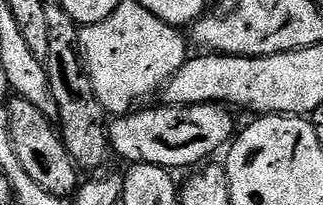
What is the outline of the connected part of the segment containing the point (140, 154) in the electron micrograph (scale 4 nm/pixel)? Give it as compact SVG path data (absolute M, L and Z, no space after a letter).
M222 104L156 105L156 109L140 108L116 116L110 122L109 136L116 158L124 157L131 165L156 165L172 171L190 170L202 166L211 159L206 157L213 156L219 148L222 150L236 136L235 117L231 114L234 112Z

